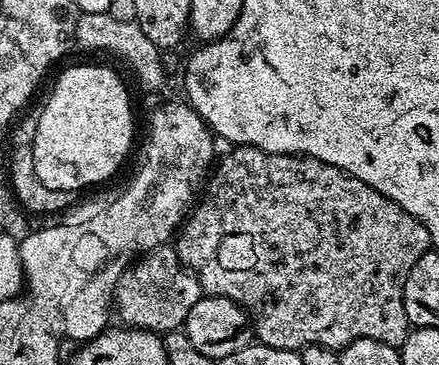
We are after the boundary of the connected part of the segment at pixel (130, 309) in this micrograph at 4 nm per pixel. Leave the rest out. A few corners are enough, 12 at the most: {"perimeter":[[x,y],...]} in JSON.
{"perimeter":[[175,247],[145,252],[116,283],[125,325],[183,329],[202,289]]}

